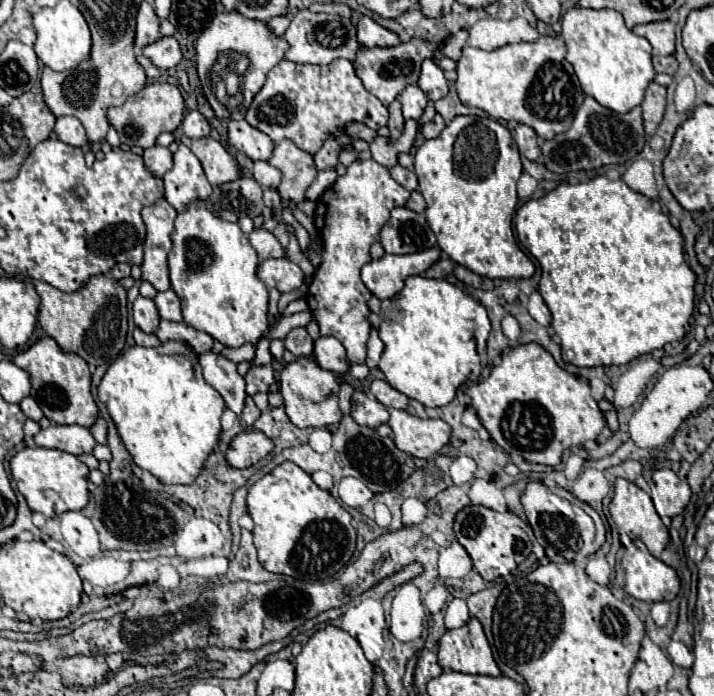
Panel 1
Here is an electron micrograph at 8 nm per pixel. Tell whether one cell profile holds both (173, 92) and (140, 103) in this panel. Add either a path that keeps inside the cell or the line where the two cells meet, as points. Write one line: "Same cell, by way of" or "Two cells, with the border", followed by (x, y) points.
Same cell, by way of (161, 109)

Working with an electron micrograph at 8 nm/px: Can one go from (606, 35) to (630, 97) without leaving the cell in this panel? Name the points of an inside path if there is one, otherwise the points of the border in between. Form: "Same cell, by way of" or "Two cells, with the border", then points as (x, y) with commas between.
Same cell, by way of (614, 66)

